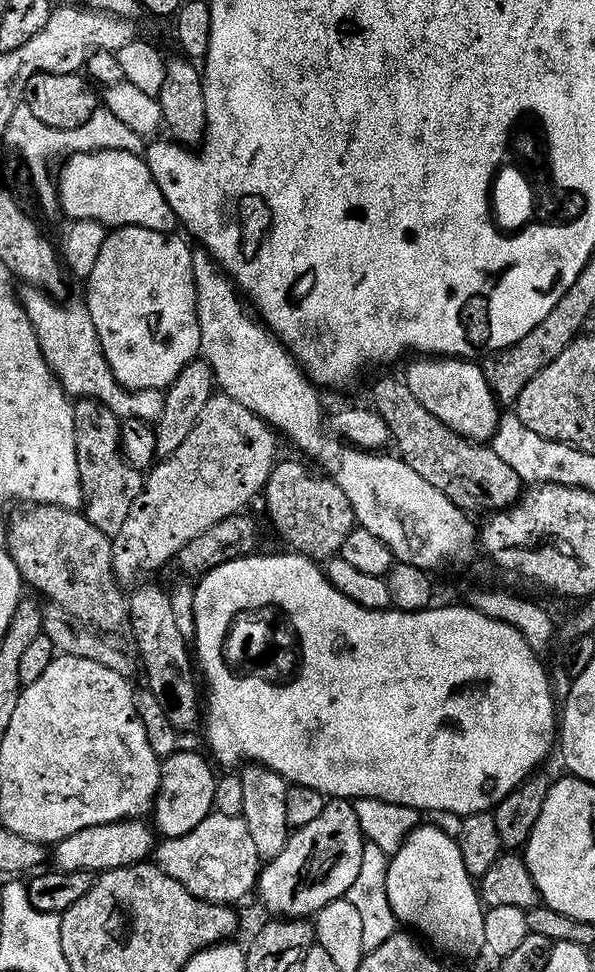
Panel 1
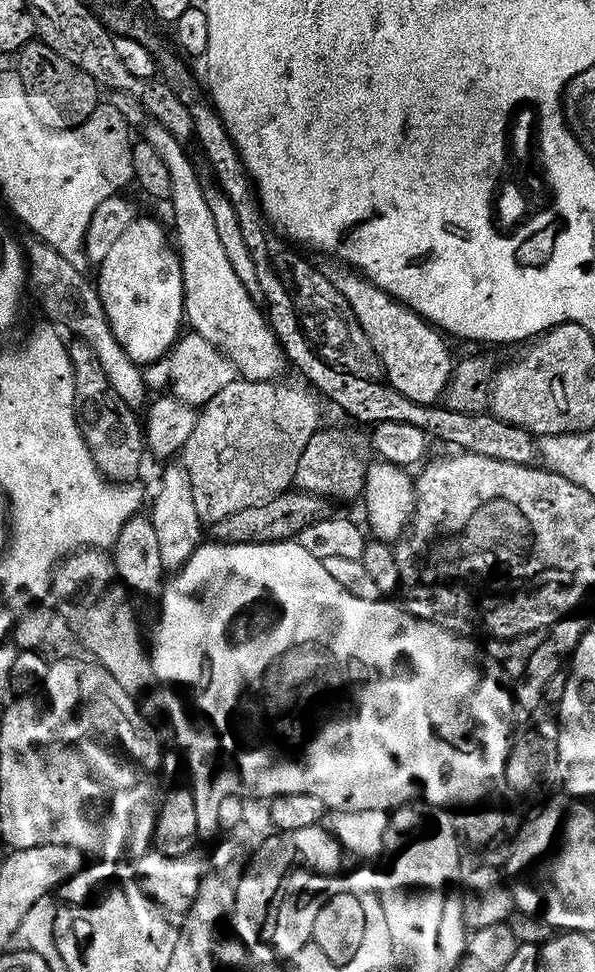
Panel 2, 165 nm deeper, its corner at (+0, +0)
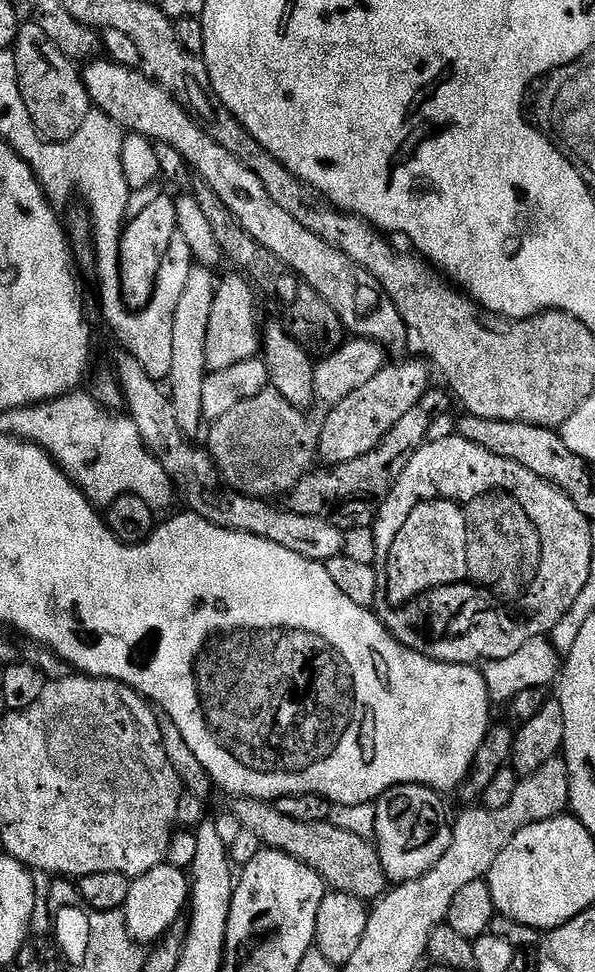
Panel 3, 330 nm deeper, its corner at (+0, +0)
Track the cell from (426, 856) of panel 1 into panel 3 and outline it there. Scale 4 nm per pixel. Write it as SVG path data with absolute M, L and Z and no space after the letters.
M397 784L380 796L375 803L375 844L382 862L383 870L391 883L404 883L416 880L422 874L430 871L437 864L439 858L446 854L452 837L450 820L446 818L446 812L441 802L441 795L433 788L422 784Z

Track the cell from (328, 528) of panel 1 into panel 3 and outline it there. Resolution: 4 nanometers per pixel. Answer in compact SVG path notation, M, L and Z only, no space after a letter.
M423 359L420 360L404 360L401 364L389 363L378 374L374 374L374 378L366 382L366 386L354 390L354 394L342 398L342 402L327 409L328 417L325 418L324 424L319 425L318 449L319 459L325 465L354 462L354 458L370 454L370 450L374 450L374 446L382 443L386 434L394 430L396 423L410 410L414 410L414 406L418 406L418 398L430 391L430 368Z

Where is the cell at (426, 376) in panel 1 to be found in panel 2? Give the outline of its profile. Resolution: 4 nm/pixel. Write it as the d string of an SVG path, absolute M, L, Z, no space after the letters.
M336 262L329 265L323 269L326 278L330 278L330 282L334 282L338 290L342 290L362 330L366 330L366 338L374 342L374 350L378 350L384 363L387 383L391 384L394 390L398 390L398 394L406 394L410 402L435 405L443 401L454 367L452 352L447 344L449 341L417 312L409 310L353 269Z

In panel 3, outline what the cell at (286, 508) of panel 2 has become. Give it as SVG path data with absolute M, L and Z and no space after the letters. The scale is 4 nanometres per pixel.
M433 387L422 394L422 398L418 398L418 406L414 406L414 410L403 416L394 430L386 434L384 441L370 450L370 454L362 454L362 458L354 458L354 462L320 466L320 469L317 467L306 473L286 493L287 511L306 514L306 518L322 518L322 522L330 522L341 530L372 528L380 507L384 505L386 498L390 498L390 490L394 490L394 482L398 482L410 458L414 458L414 454L418 454L420 447L428 440L430 426L434 426L438 418L453 411L453 397L443 387L440 388Z

